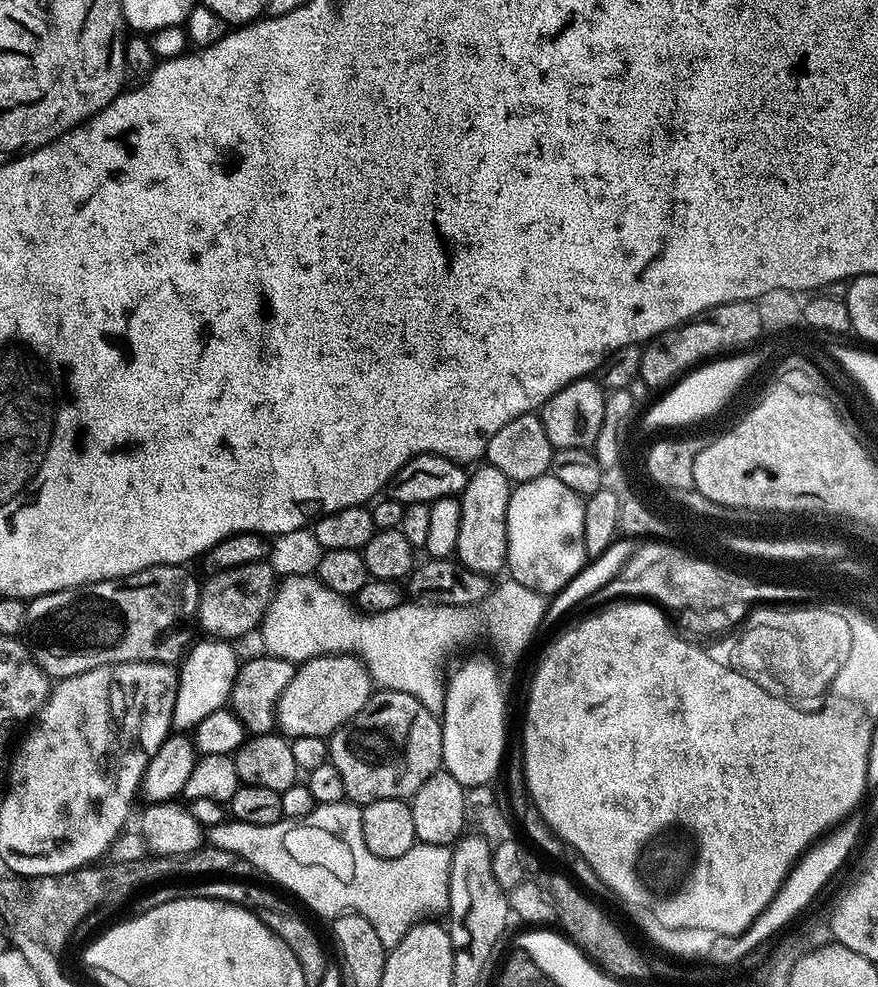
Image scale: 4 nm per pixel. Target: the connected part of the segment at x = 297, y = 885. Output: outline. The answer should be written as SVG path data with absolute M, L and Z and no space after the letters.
M351 802L317 804L310 814L302 818L282 819L270 826L250 826L232 820L207 829L206 840L211 847L231 852L233 857L239 859L241 856L246 863L265 872L273 880L273 885L281 884L285 893L293 892L310 911L320 916L335 918L343 912L362 914L362 918L374 926L386 950L398 946L400 939L424 910L443 913L448 907L452 848L443 844L417 842L413 848L406 850L406 854L402 854L402 858L378 858L378 854L370 854L370 846L366 846L366 838L362 838L361 805Z

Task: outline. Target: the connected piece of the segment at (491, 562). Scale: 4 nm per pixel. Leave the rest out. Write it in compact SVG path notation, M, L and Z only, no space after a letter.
M483 466L468 477L468 484L458 499L462 506L462 527L458 529L458 546L454 556L465 568L481 572L483 576L495 577L495 572L504 572L508 563L508 507L512 497L513 485L502 474L502 470L491 466Z

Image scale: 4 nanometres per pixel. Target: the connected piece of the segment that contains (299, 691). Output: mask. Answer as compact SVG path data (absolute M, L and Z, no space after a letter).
M337 654L316 656L299 665L290 680L290 686L282 694L276 705L279 727L289 737L322 736L329 737L347 720L354 718L362 706L374 694L374 679L368 666L358 655Z

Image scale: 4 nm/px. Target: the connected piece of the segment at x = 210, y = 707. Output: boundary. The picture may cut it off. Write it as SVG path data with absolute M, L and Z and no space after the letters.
M197 639L191 645L178 668L172 722L180 730L195 729L202 722L202 718L206 718L206 714L214 714L214 710L225 707L229 703L236 681L238 659L236 660L236 652L232 649L235 647L227 640L203 639Z

